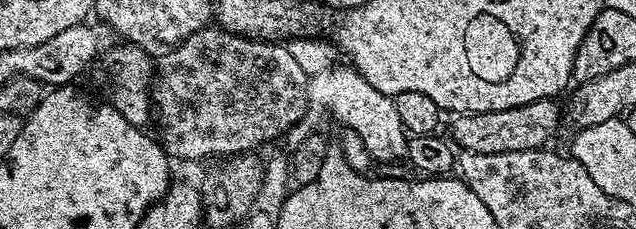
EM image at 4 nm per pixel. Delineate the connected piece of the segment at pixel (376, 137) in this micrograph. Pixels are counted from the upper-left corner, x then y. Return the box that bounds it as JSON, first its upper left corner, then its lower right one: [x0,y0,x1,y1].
[308,65,409,163]

